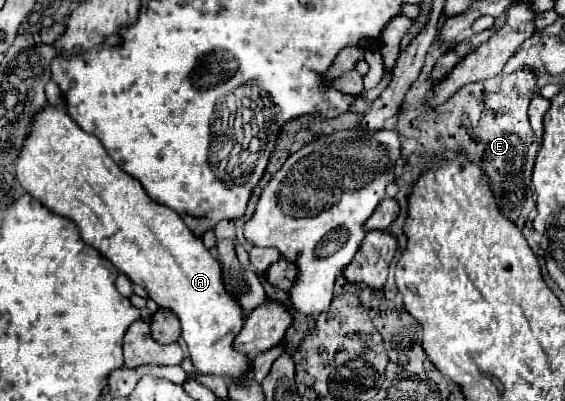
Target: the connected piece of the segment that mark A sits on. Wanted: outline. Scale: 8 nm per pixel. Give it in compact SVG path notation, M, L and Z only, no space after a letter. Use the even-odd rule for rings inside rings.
M64 105L46 107L42 113L38 113L38 119L34 119L30 137L26 137L26 149L22 149L22 157L16 165L16 179L52 213L76 223L82 241L98 249L110 263L114 263L118 271L126 273L132 283L142 285L148 297L158 303L158 307L168 307L178 315L182 323L182 339L186 341L190 359L200 373L222 375L226 379L248 375L248 357L232 349L232 341L242 329L244 313L226 293L222 285L222 269L216 257L202 245L198 237L194 237L176 211L152 201L140 181L124 173L110 159L102 143L94 135L84 133L68 117Z

